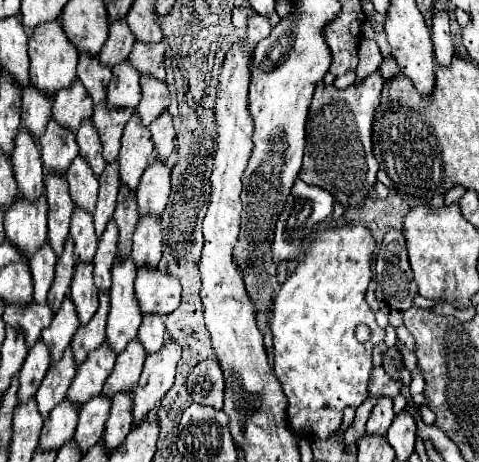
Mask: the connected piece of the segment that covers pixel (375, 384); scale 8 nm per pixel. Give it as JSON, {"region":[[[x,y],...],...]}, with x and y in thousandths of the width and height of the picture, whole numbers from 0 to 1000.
{"region":[[[795,790],[779,794],[775,820],[770,820],[770,851],[825,859],[837,851],[837,842],[841,842],[841,825],[820,825]]]}

